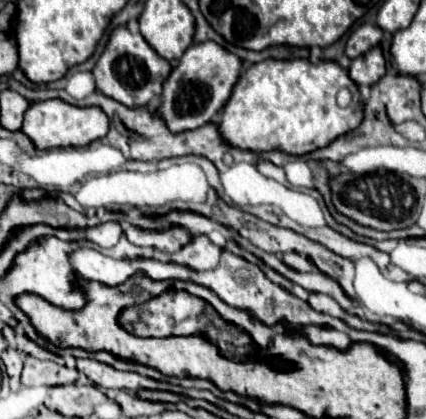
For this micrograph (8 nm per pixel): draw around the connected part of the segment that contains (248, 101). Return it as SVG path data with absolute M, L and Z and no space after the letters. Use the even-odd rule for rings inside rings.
M267 59L255 65L249 65L243 69L239 81L235 83L229 101L223 105L217 121L217 129L221 135L221 141L229 147L237 147L243 151L263 153L263 151L281 151L287 155L307 155L315 149L323 149L331 145L337 137L353 131L359 127L363 109L357 101L353 101L353 107L337 107L335 95L339 89L349 89L353 95L357 95L357 85L349 79L347 71L333 61L321 61L317 65L309 63L307 59L297 61L275 61Z

